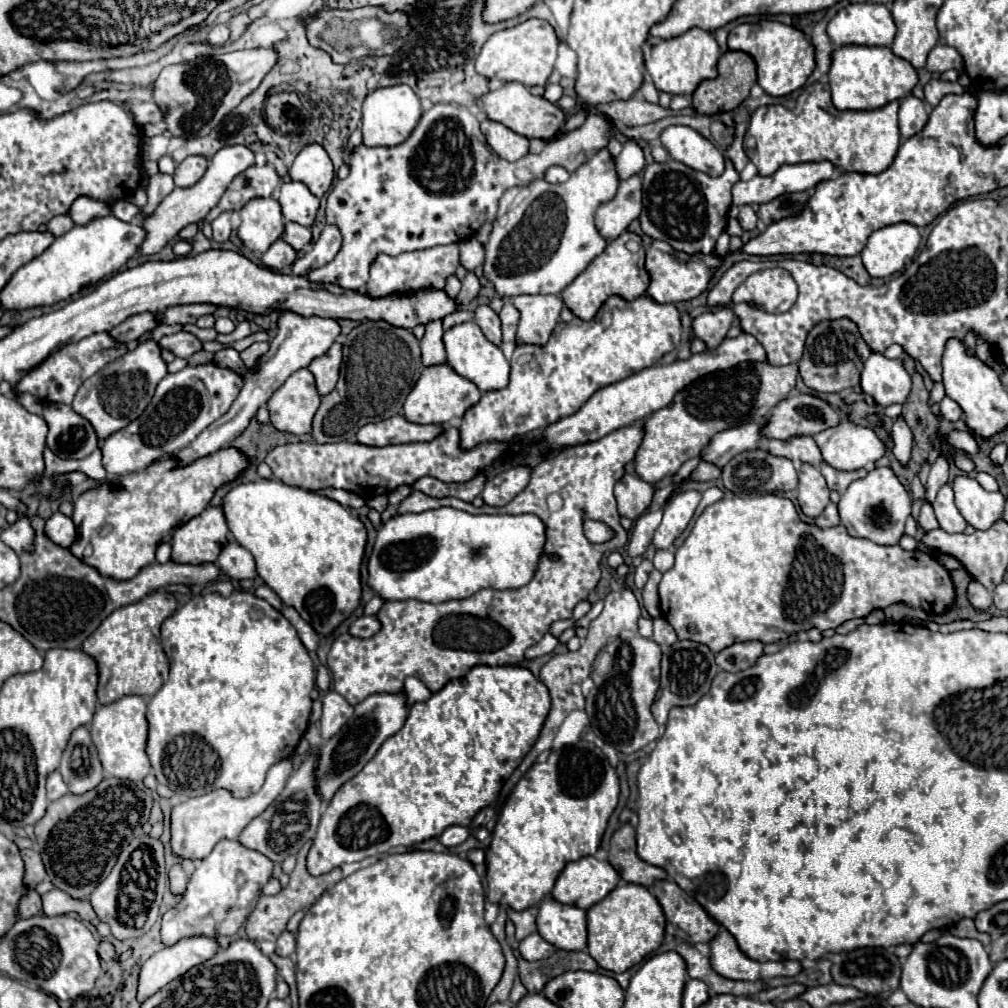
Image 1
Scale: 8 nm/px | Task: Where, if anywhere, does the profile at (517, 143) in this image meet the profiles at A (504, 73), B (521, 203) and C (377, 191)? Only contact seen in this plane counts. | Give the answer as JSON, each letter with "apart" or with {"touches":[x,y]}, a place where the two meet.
{"A":"apart","B":"apart","C":{"touches":[496,152]}}

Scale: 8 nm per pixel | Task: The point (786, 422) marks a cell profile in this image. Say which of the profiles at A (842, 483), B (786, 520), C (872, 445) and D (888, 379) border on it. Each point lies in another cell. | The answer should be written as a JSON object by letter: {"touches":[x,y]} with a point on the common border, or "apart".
{"A":"apart","B":"apart","C":{"touches":[828,427]},"D":"apart"}

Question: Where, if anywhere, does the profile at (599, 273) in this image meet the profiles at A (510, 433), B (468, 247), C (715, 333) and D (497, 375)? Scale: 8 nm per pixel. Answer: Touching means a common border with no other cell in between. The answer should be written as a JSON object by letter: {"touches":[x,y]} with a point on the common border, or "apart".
{"A":{"touches":[602,304]},"B":"apart","C":"apart","D":"apart"}

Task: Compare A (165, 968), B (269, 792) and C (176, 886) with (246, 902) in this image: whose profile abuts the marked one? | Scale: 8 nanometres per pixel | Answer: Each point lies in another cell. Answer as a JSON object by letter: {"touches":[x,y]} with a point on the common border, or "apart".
{"A":{"touches":[190,937]},"B":{"touches":[214,846]},"C":{"touches":[185,889]}}

